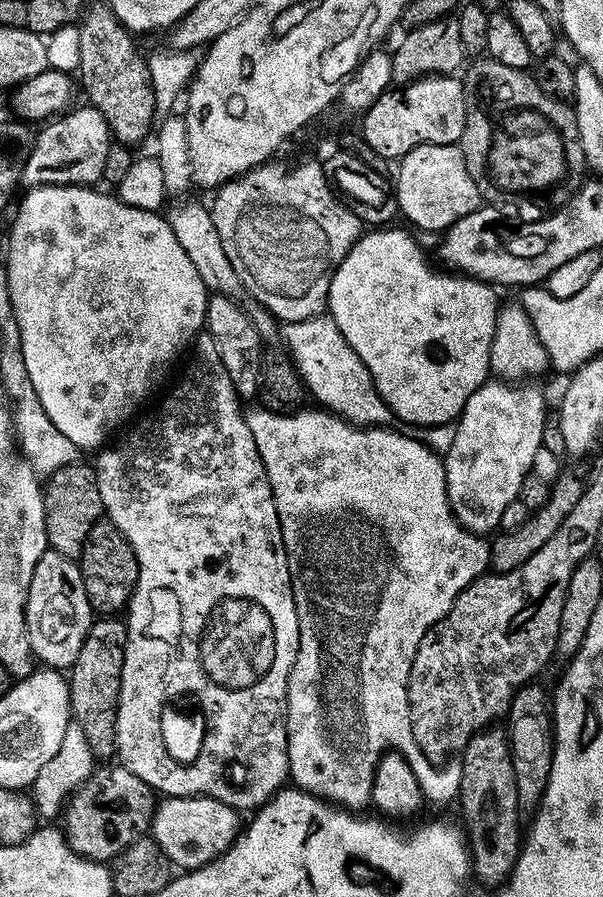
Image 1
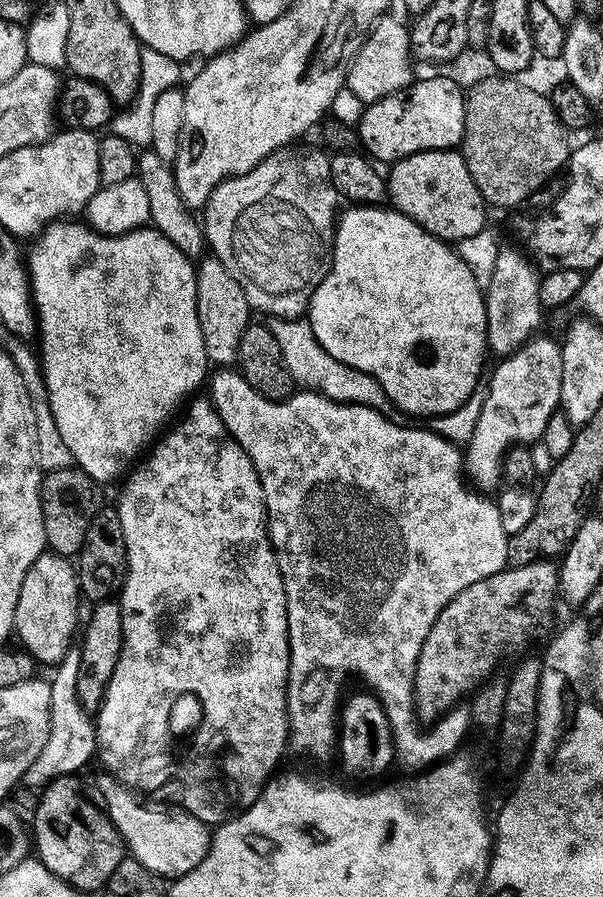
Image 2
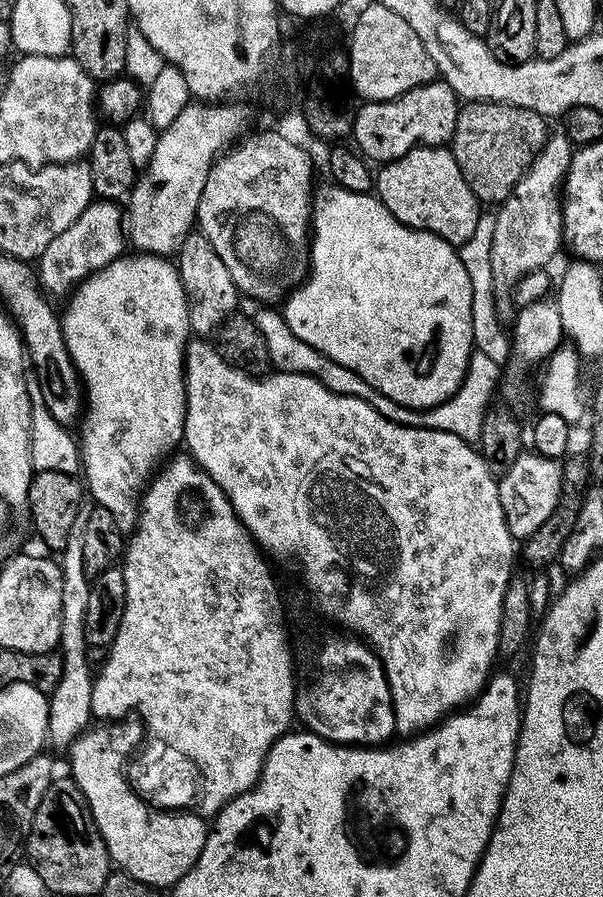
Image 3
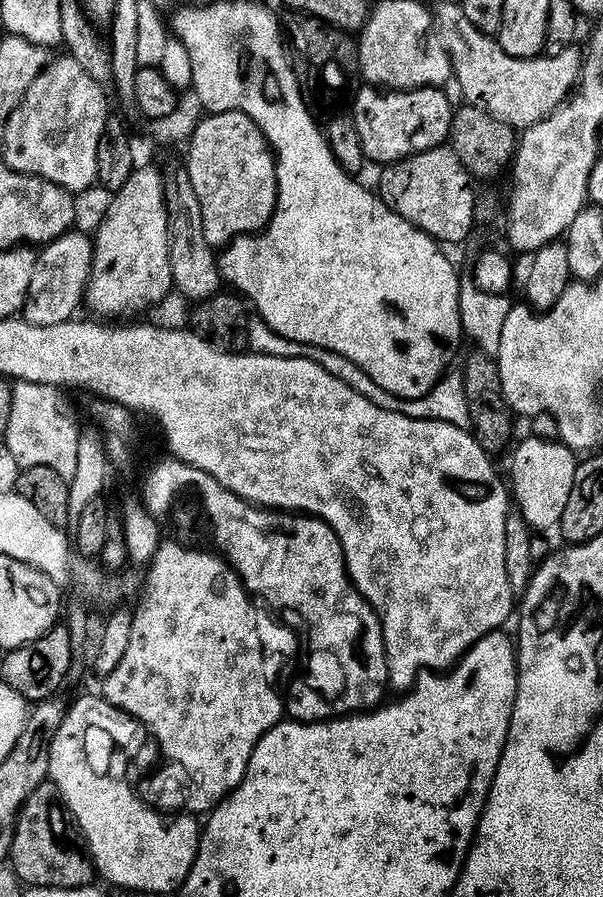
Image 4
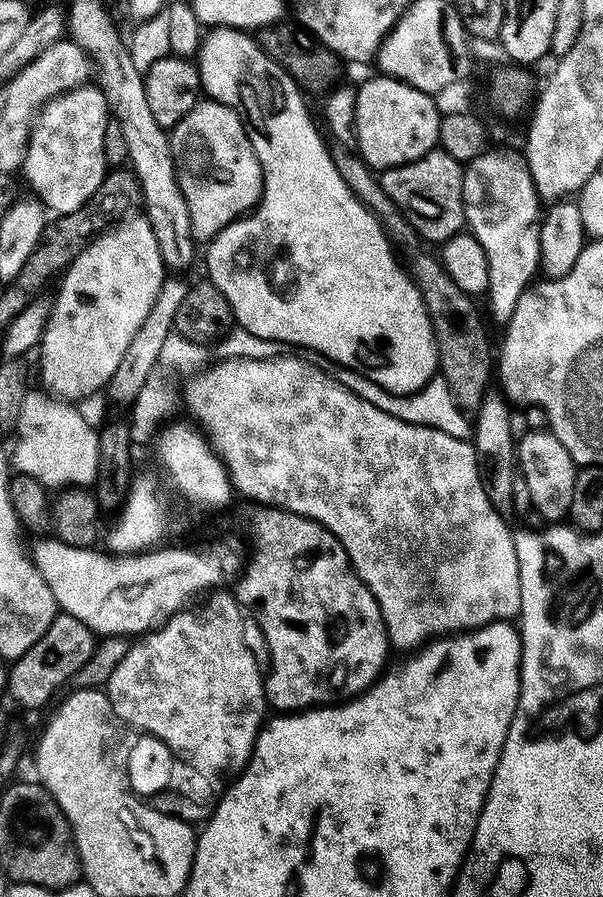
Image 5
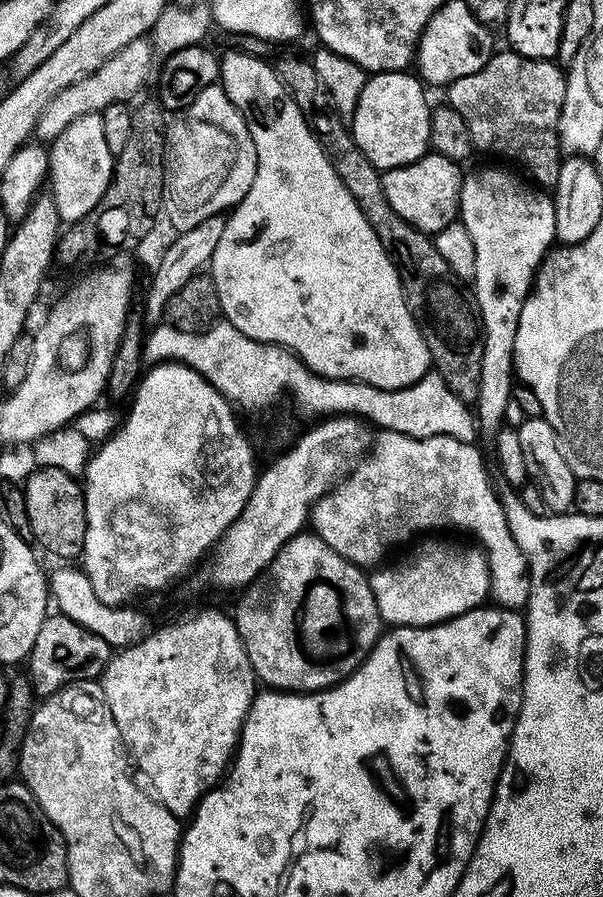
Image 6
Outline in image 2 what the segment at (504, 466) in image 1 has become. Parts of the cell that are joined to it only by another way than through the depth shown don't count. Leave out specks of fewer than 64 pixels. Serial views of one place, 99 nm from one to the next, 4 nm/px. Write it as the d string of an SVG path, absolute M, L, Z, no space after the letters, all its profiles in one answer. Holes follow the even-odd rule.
M533 336L513 356L503 357L497 364L484 392L478 424L462 452L467 479L480 490L501 487L505 456L517 446L531 446L541 439L550 416L560 408L562 394L560 344L548 336Z

